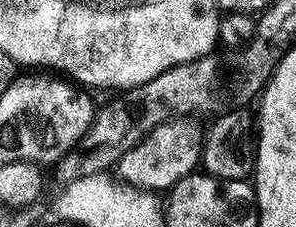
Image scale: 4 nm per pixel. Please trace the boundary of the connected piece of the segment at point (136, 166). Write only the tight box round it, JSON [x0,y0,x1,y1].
[118,116,204,192]

